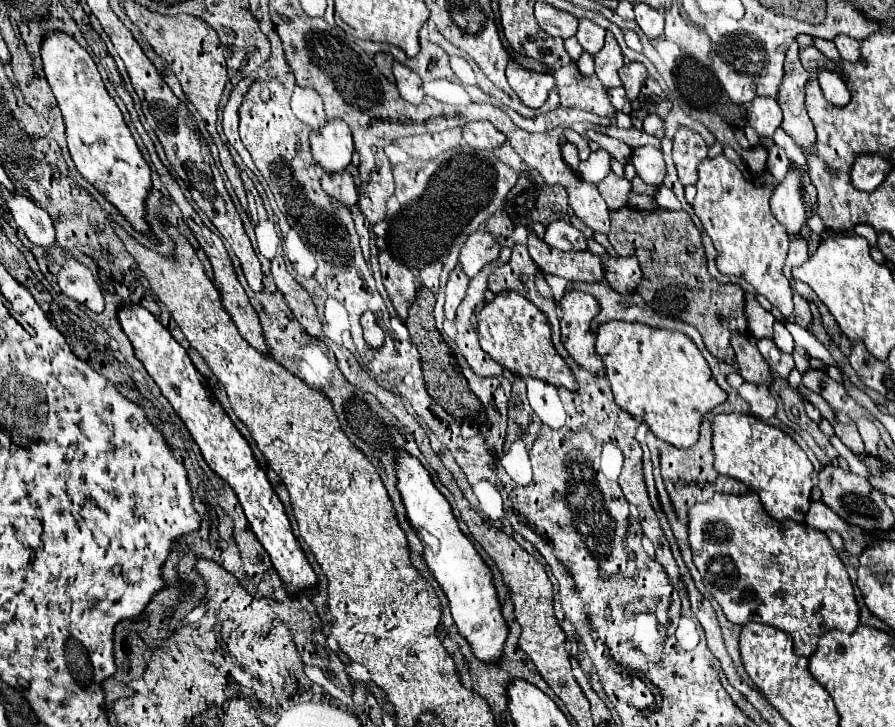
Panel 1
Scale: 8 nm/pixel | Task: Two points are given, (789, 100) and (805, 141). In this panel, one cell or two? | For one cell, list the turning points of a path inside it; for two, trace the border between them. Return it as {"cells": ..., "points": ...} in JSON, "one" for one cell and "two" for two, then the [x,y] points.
{"cells":"one","points":[[791,120]]}

